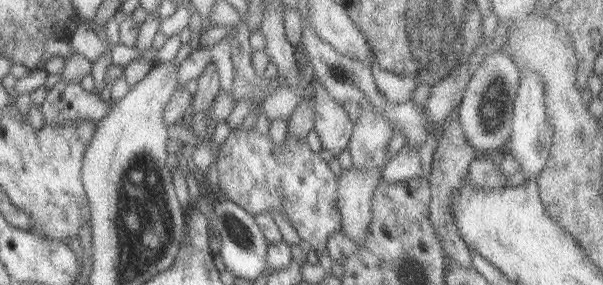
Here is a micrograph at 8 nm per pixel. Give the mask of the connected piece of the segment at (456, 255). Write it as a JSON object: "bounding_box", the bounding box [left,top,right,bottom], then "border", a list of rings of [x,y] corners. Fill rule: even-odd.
{"bounding_box":[427,111,476,269],"border":[[[453,111],[446,123],[438,127],[436,132],[439,133],[437,137],[437,144],[433,151],[432,169],[430,175],[427,177],[429,183],[429,220],[436,240],[440,242],[442,249],[442,256],[444,256],[447,264],[454,263],[466,269],[471,269],[470,257],[468,257],[468,249],[465,244],[458,238],[458,231],[456,231],[456,224],[451,218],[451,211],[448,204],[451,195],[458,189],[467,177],[467,171],[470,162],[476,157],[476,152],[466,143],[462,132],[460,131],[457,112]]]}

